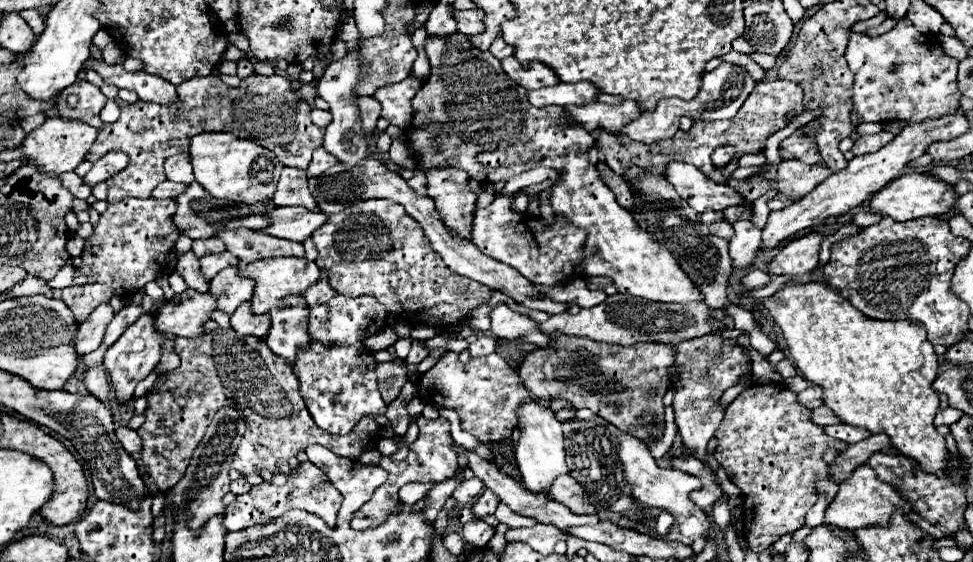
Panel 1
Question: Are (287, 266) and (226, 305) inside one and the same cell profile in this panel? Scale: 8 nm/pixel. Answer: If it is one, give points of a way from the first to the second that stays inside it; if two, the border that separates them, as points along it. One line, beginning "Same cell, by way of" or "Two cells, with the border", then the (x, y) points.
Two cells, with the border (239, 266), (241, 276), (249, 277), (250, 279), (254, 279), (254, 281), (256, 281), (256, 288), (254, 289), (251, 301)

